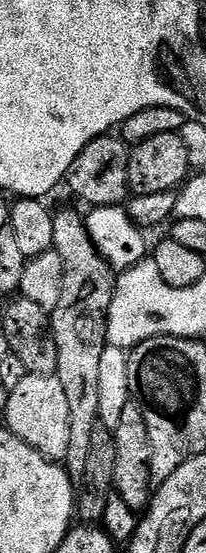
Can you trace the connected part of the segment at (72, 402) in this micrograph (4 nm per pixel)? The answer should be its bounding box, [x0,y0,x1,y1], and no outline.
[51,209,115,479]

